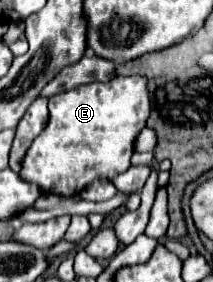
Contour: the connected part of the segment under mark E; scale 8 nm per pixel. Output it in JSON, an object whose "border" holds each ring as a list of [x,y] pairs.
{"border":[[[132,75],[132,77],[114,77],[108,83],[88,83],[58,93],[48,101],[48,109],[50,109],[48,125],[30,145],[20,169],[20,179],[36,185],[42,193],[72,197],[78,195],[94,179],[112,181],[118,173],[124,173],[124,169],[132,165],[130,157],[134,153],[134,141],[138,133],[146,127],[146,119],[150,115],[148,81],[146,77]]]}

